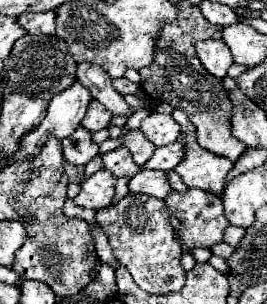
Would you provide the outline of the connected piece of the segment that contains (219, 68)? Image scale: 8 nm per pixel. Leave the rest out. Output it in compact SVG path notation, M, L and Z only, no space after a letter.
M209 38L203 42L195 42L195 52L197 52L201 64L205 66L205 70L211 72L219 80L227 74L227 68L233 64L233 56L221 40Z

